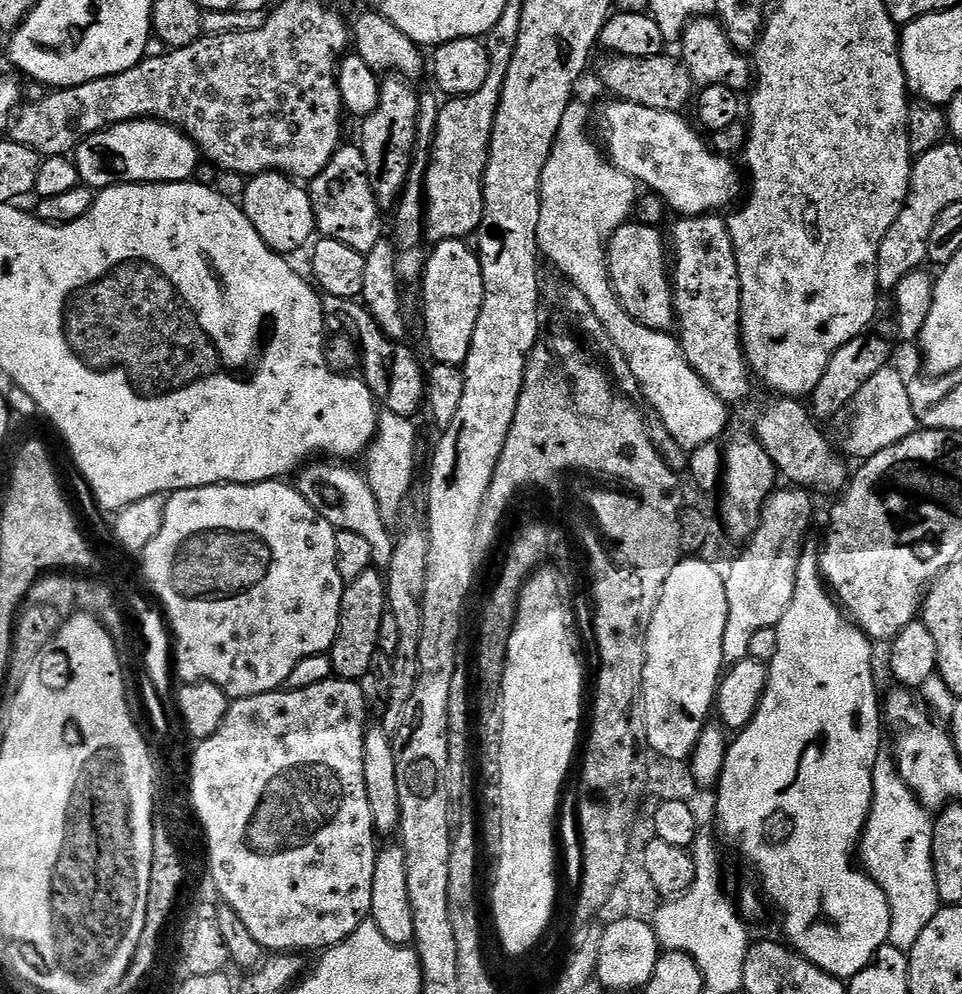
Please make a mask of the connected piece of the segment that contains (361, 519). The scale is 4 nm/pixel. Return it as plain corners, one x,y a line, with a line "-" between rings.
344,462
320,463
324,464
318,465
317,468
305,467
299,473
301,476
298,487
306,498
306,502
310,502
314,510
321,512
333,528
342,532
362,534
362,538
369,540
374,550
373,565
380,570
387,569
396,549
396,540
388,533
388,528
384,525
386,517
380,504
374,498
372,487
368,484
365,473
355,472
354,469
348,468
352,466

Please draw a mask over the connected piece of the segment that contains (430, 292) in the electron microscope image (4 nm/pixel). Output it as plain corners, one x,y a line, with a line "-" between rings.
467,239
442,240
427,255
422,275
424,284
424,336
432,351
432,360
438,364
462,366
470,354
470,342
474,342
474,326
478,326
478,314
484,301
484,279
477,249

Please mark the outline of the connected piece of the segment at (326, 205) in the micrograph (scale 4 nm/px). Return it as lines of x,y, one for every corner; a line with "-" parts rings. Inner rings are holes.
341,146
334,158
330,158
326,170
311,180
310,191
316,230
323,239
346,242
346,246
365,254
378,246
385,235
384,224
380,221
382,209
376,200
374,186
370,182
370,170
359,146

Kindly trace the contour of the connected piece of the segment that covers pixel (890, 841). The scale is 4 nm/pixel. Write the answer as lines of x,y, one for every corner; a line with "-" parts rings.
881,754
876,759
874,768
874,794
868,821
864,827
864,834
860,837
858,856
862,861
862,867
869,876
882,886
890,902
890,934
888,939
896,948
904,952
911,952
914,942
918,942
922,930
930,926
934,914
941,910
940,895
938,894
938,882
934,882
934,862
932,861
932,825
934,816
929,809
920,803
908,783
900,776
900,770
891,755

